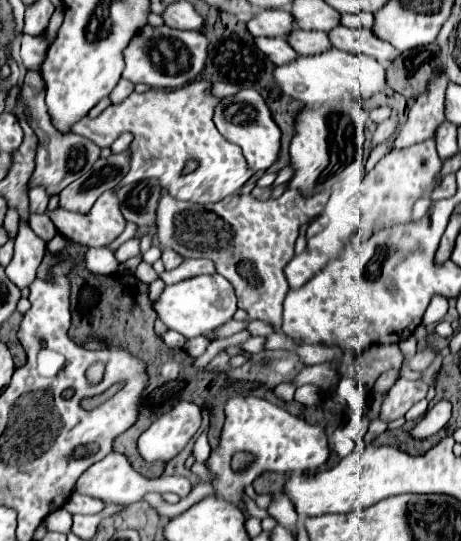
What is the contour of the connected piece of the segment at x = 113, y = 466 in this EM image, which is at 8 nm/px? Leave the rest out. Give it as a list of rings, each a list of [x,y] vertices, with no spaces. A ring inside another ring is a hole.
[[[111,452],[107,454],[103,460],[95,462],[91,468],[87,468],[87,472],[81,474],[79,482],[75,484],[75,494],[87,494],[91,498],[99,498],[101,502],[105,504],[117,504],[117,506],[129,506],[137,500],[141,500],[147,492],[175,492],[179,494],[181,498],[185,498],[189,492],[191,492],[193,484],[189,482],[189,478],[185,476],[161,476],[157,480],[149,480],[149,478],[143,478],[139,472],[135,472],[131,468],[131,464],[127,462],[127,458],[119,452]]]

